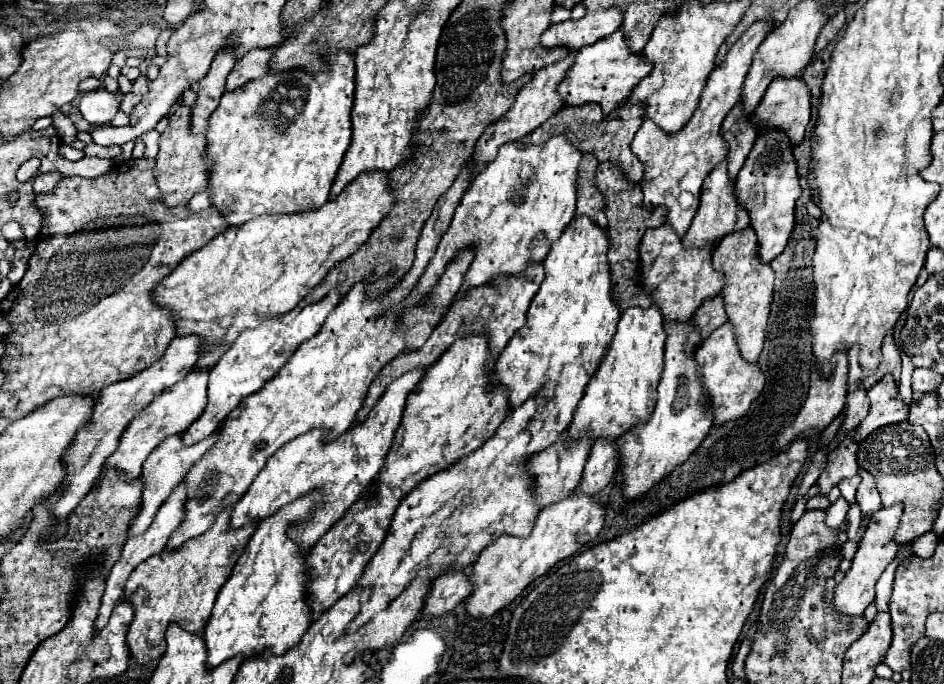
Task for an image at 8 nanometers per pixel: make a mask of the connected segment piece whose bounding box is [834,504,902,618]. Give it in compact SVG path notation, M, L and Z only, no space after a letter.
M898 504L890 506L890 508L880 508L872 520L870 526L864 532L864 538L860 540L860 546L856 550L856 556L852 558L852 568L844 574L844 580L836 586L834 590L834 608L850 618L858 618L864 616L864 610L874 602L874 586L878 582L878 578L882 576L882 572L886 570L886 566L894 560L896 552L898 552L898 544L892 540L898 520L902 516L902 508L898 508Z

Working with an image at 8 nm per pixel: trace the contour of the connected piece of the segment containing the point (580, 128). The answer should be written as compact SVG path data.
M642 102L640 104L622 104L620 108L612 110L610 114L604 114L598 104L582 104L582 106L568 106L568 108L564 106L552 118L548 118L542 126L538 126L532 132L532 136L522 138L520 142L542 144L554 132L566 132L566 136L570 136L570 140L574 144L578 144L578 148L582 148L582 152L594 152L600 162L606 162L606 160L620 162L626 172L626 178L632 182L640 182L644 176L644 162L638 160L638 156L634 156L634 152L630 150L630 142L644 120L644 110L646 108L642 108Z

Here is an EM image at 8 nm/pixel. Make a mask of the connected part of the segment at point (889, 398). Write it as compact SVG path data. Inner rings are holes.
M886 376L876 386L872 386L868 390L868 398L870 398L870 412L862 420L862 424L854 428L852 432L854 442L862 442L870 432L874 432L880 426L908 420L908 410L900 400L900 394L892 376Z

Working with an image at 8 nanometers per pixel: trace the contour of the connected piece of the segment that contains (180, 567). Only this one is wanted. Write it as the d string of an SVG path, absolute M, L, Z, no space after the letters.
M232 504L218 512L212 528L208 528L202 536L184 542L176 550L162 550L160 554L150 556L130 574L124 598L134 604L136 616L128 630L128 646L140 664L146 664L164 654L164 634L170 622L180 624L188 632L204 630L218 590L230 578L234 562L258 526L258 520L250 520L250 524L244 524L242 528L232 528L230 514Z

